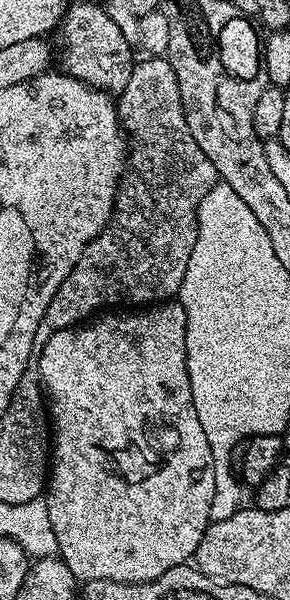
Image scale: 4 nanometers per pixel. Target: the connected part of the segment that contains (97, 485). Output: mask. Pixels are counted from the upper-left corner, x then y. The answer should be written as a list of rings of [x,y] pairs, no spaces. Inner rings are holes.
[[[164,301],[147,309],[132,310],[136,311],[130,312],[129,315],[104,313],[91,321],[62,329],[54,333],[54,337],[50,337],[50,341],[46,341],[46,345],[38,353],[40,381],[50,404],[50,419],[54,424],[50,474],[46,480],[46,502],[50,513],[50,525],[54,525],[59,558],[64,560],[77,581],[105,579],[122,583],[154,582],[162,578],[168,570],[180,564],[187,564],[195,556],[210,522],[210,501],[214,501],[214,465],[206,433],[202,433],[202,425],[198,425],[198,413],[192,400],[190,373],[186,365],[184,307],[179,301]]]

